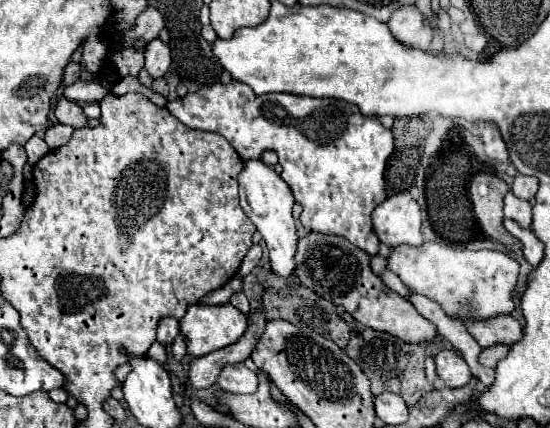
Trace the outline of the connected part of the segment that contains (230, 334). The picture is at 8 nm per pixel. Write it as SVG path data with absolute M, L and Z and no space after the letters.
M231 303L229 305L189 305L185 317L179 321L181 335L187 341L187 353L191 357L203 357L211 351L223 349L231 343L235 343L247 329L247 317L237 311Z

